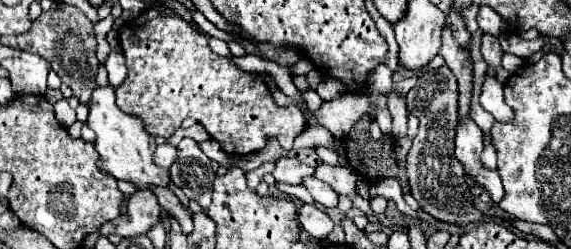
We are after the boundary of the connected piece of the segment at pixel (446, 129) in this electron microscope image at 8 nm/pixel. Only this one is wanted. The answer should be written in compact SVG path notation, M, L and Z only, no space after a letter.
M444 64L422 74L416 86L406 94L406 108L420 120L418 136L412 140L412 148L406 158L412 196L418 200L422 210L436 220L458 226L480 222L482 212L472 206L468 178L462 170L462 164L454 158L454 136L458 126L458 84L450 68Z

